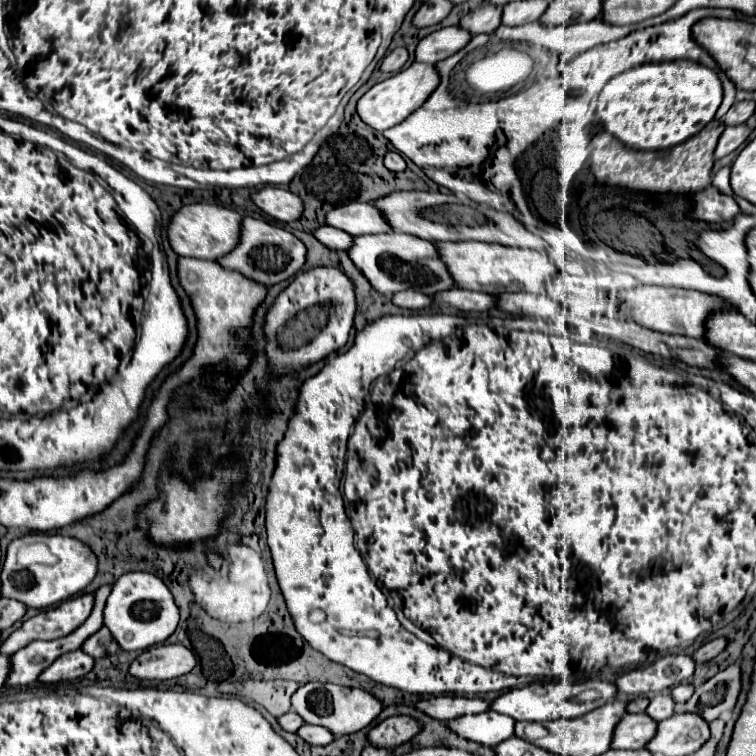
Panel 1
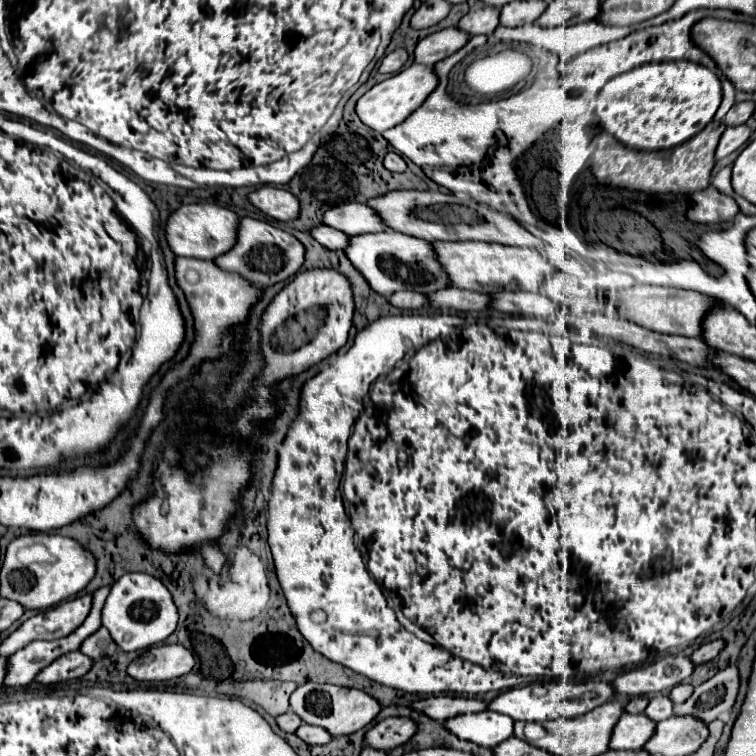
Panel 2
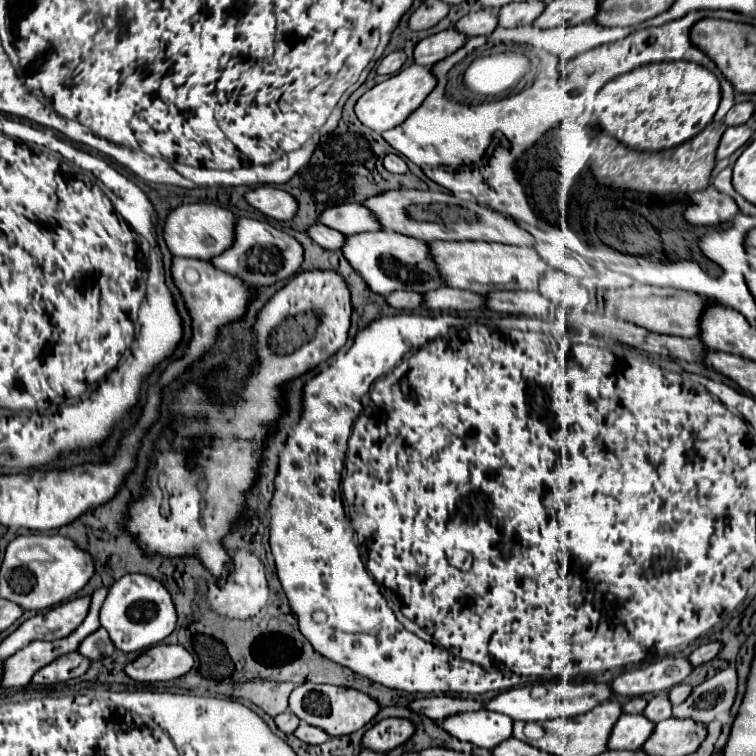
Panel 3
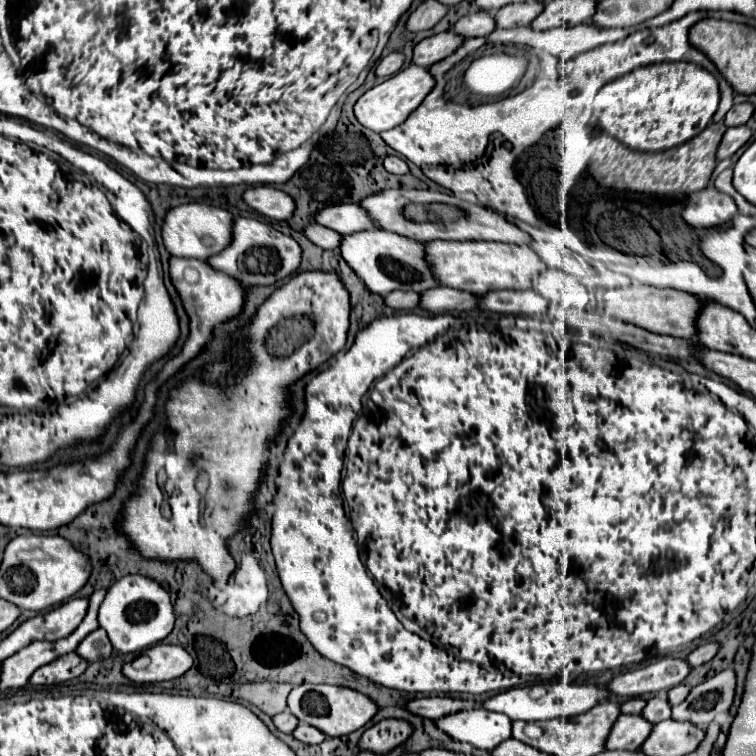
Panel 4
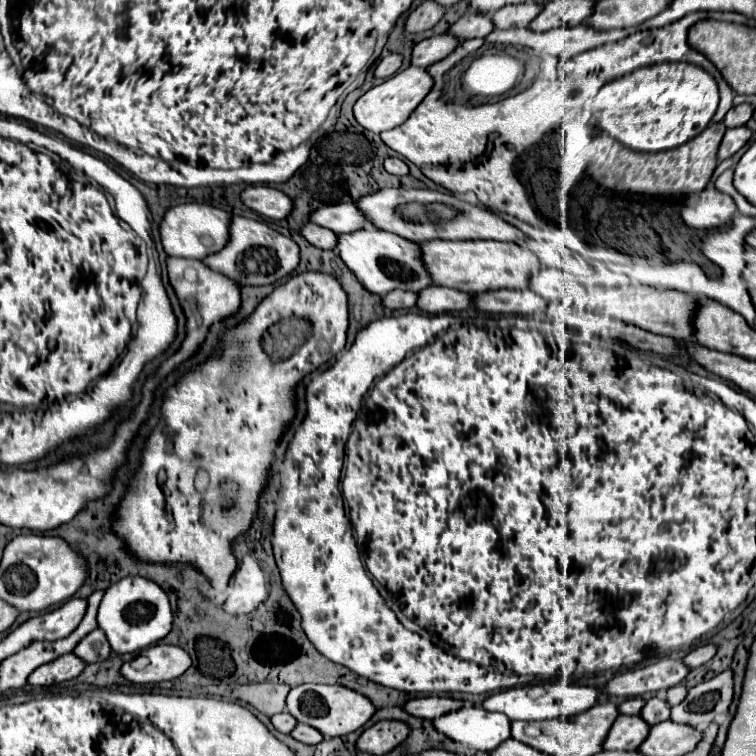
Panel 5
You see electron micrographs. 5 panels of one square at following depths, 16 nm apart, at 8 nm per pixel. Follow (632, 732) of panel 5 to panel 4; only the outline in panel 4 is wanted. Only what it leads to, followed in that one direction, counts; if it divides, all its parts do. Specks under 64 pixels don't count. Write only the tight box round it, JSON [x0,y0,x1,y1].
[604,714,652,750]

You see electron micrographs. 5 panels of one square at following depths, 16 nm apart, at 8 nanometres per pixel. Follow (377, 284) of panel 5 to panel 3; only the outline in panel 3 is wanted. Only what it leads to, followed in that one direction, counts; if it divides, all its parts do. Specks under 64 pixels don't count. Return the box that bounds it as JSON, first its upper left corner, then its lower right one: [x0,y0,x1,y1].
[340,232,440,296]

